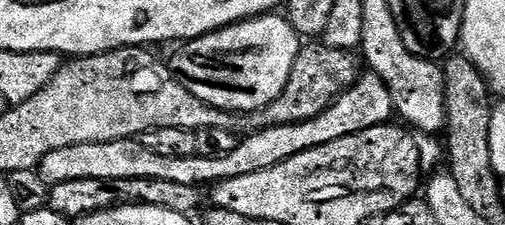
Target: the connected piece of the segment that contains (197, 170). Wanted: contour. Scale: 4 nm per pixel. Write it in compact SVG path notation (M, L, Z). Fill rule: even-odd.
M360 75L355 87L343 93L331 107L317 118L306 120L300 124L286 124L266 128L261 132L244 135L240 139L237 150L228 156L200 154L193 158L173 158L162 156L148 148L146 143L138 139L118 140L117 142L85 142L81 146L67 146L65 150L55 150L39 163L38 174L48 186L61 182L77 182L81 178L97 178L98 180L128 180L143 178L177 182L177 186L193 186L199 188L203 184L216 186L225 180L232 180L245 174L257 174L261 170L269 170L305 150L313 150L317 146L325 146L329 142L337 142L337 138L345 138L357 134L361 130L369 130L378 124L388 123L395 112L395 103L391 101L391 91L386 82L377 75Z

